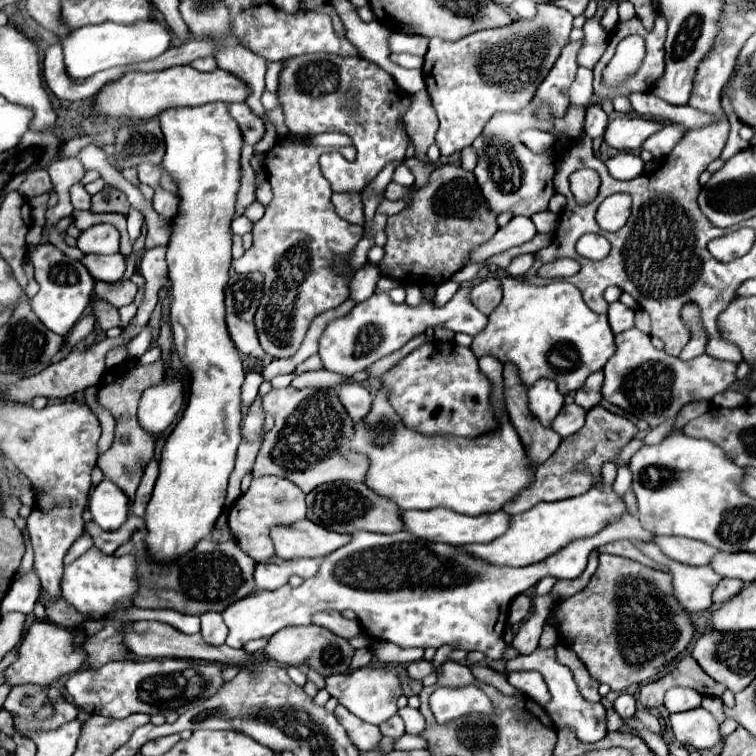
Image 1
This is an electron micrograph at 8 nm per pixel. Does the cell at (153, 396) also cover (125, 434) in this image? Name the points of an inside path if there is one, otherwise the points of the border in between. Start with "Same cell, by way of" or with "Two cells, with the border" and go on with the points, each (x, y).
Two cells, with the border (138, 417), (140, 425), (144, 429), (146, 429), (146, 431), (149, 431), (150, 433), (157, 435)

